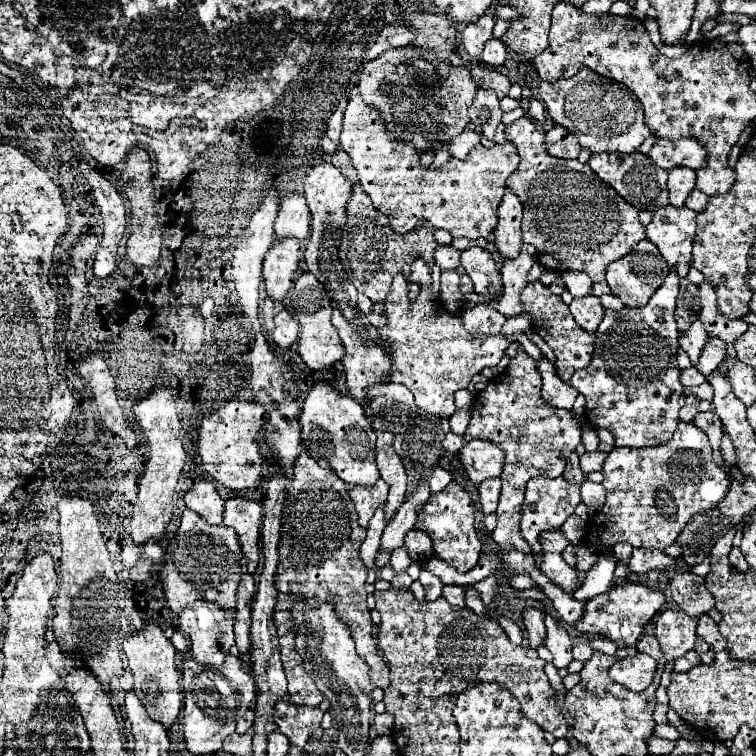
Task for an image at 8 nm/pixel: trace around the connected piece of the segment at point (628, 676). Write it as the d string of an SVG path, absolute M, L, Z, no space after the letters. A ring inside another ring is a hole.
M636 654L622 658L622 664L612 666L608 670L608 676L632 692L642 692L652 682L654 672L656 660L648 654Z

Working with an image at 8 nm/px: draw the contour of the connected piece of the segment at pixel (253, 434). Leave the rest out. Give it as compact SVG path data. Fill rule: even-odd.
M230 400L220 410L208 410L196 424L196 464L230 490L258 488L262 482L260 430L268 422L266 408L256 402Z

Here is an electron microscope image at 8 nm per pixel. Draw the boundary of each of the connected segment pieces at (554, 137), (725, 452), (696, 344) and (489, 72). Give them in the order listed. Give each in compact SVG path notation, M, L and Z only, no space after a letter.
M552 126L546 132L546 150L548 154L556 156L556 158L578 158L582 146L578 144L578 138L568 132L564 126Z
M724 436L724 438L722 438L720 450L722 450L722 458L724 458L726 468L730 470L730 466L734 466L734 464L736 464L736 456L734 456L734 446L732 446L732 440L730 440L728 436Z
M696 316L696 320L690 324L690 328L684 334L680 334L680 338L678 338L680 348L690 356L692 364L696 364L696 358L700 356L700 350L704 348L706 340L708 340L708 332L706 332L700 316Z
M478 64L478 66L474 66L470 72L472 72L474 82L476 82L480 88L492 88L492 90L498 94L498 98L508 96L508 90L510 90L512 84L510 84L510 80L508 80L502 72L498 72L496 68Z

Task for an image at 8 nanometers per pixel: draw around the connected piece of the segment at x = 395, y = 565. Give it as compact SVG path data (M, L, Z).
M396 548L392 554L390 554L390 562L388 562L390 566L392 566L392 570L394 572L406 572L408 570L408 566L412 564L412 558L410 558L410 554L408 554L408 548Z

